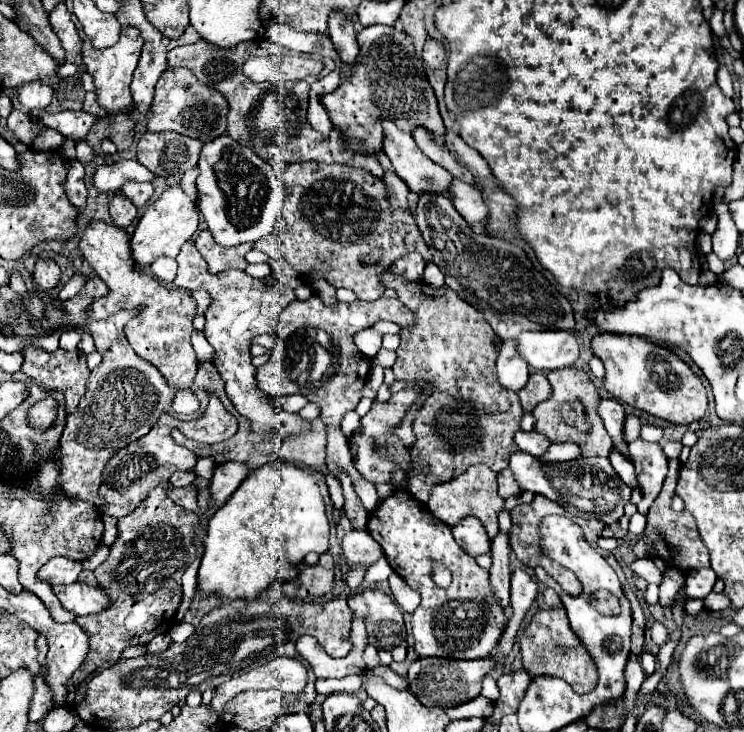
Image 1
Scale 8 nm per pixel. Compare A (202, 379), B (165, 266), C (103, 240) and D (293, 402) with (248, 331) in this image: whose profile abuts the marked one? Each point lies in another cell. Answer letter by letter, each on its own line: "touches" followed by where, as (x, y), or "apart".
A: touches (225, 387)
B: touches (176, 270)
C: touches (183, 289)
D: touches (279, 408)

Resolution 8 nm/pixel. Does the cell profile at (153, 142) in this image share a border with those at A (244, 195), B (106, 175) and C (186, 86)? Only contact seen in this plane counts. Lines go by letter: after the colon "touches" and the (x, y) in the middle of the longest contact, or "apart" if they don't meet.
A: touches (199, 154)
B: touches (145, 167)
C: touches (177, 133)

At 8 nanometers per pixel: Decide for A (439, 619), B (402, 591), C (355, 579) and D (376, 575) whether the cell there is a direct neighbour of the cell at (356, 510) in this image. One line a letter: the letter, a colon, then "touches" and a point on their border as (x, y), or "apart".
A: touches (366, 520)
B: apart
C: apart
D: apart

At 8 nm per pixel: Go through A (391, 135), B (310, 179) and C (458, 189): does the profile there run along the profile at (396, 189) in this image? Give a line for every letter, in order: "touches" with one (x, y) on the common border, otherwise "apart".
A: touches (403, 179)
B: touches (388, 201)
C: apart

